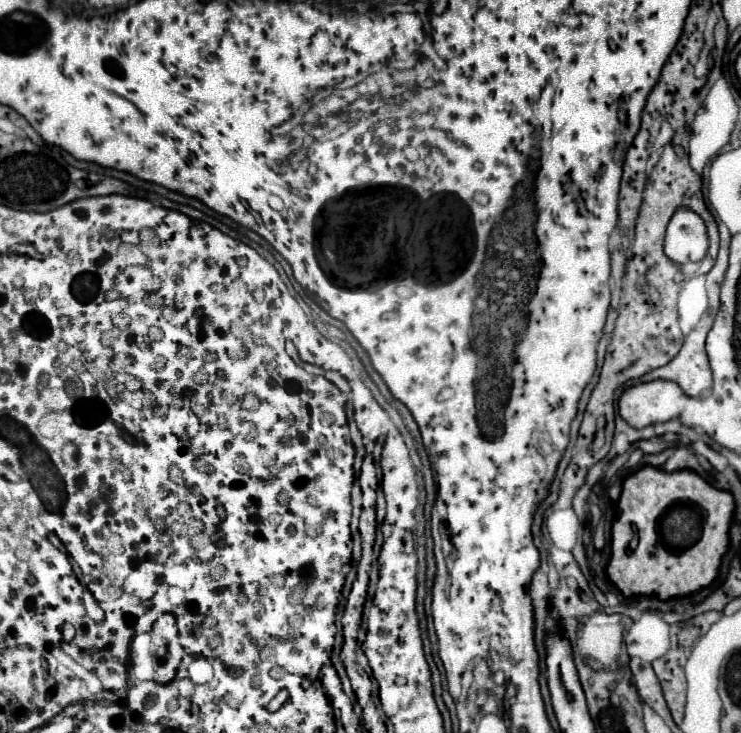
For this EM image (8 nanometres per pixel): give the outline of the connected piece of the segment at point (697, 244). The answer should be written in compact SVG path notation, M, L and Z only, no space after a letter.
M685 207L677 209L667 225L665 255L675 263L701 261L707 253L709 239L705 221Z

